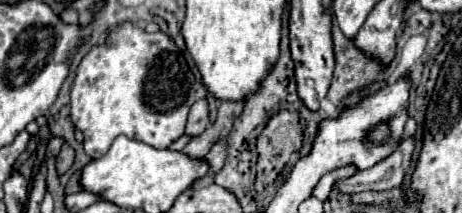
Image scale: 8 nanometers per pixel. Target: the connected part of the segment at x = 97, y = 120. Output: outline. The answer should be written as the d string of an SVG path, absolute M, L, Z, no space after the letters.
M131 22L119 24L111 48L95 46L81 60L71 90L71 120L83 132L87 156L93 160L105 156L119 134L153 148L169 148L185 132L189 108L197 100L193 84L181 50L167 34L149 34Z

